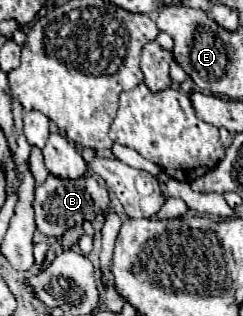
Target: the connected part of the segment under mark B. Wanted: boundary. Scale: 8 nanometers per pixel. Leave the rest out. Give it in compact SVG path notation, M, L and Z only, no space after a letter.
M48 176L42 186L36 186L34 198L34 212L36 212L36 226L46 236L62 236L74 224L82 224L84 220L92 220L92 214L106 214L108 212L108 192L94 180L92 176L82 176L78 180L62 180Z

